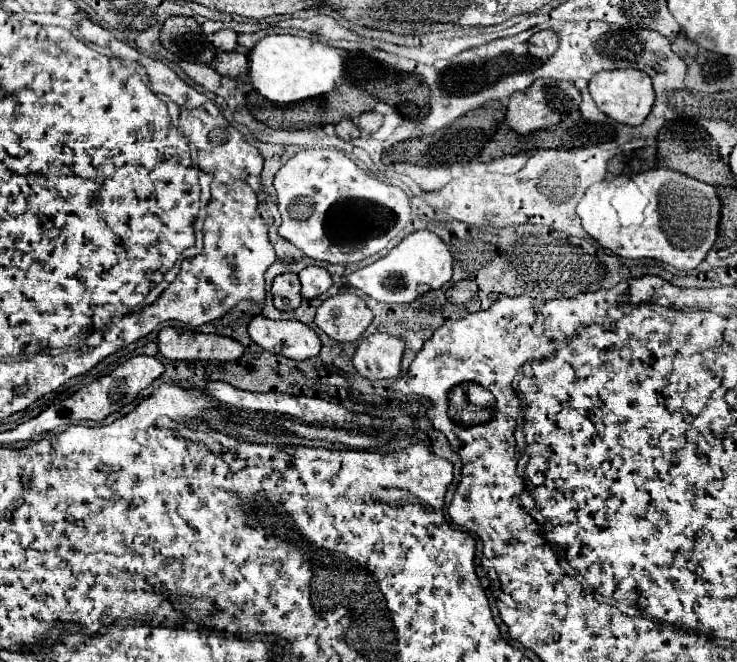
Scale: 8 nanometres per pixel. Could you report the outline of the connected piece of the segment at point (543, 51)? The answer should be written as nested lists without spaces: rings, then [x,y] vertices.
[[[541,30],[541,32],[535,32],[529,42],[529,54],[539,58],[539,60],[545,60],[545,58],[551,58],[553,52],[557,50],[557,34],[553,30]]]

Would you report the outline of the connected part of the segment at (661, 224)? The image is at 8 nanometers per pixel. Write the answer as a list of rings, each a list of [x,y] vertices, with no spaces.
[[[653,168],[635,174],[621,174],[593,184],[577,204],[577,214],[583,222],[585,232],[593,236],[603,248],[615,252],[617,256],[653,258],[671,264],[677,270],[693,270],[703,262],[703,258],[715,244],[721,218],[721,202],[715,192],[715,186],[691,180],[681,172],[673,172],[667,168]]]

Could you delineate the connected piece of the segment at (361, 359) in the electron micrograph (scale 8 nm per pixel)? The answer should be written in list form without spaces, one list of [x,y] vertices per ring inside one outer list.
[[[375,332],[357,346],[353,366],[367,380],[395,378],[401,370],[403,350],[405,342],[399,336]]]

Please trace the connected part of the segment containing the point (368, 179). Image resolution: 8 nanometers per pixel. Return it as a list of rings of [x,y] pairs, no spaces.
[[[301,150],[275,174],[275,190],[281,212],[279,236],[295,244],[309,258],[329,264],[355,264],[385,250],[411,218],[409,198],[401,188],[379,182],[377,178],[365,174],[353,160],[337,150]]]

